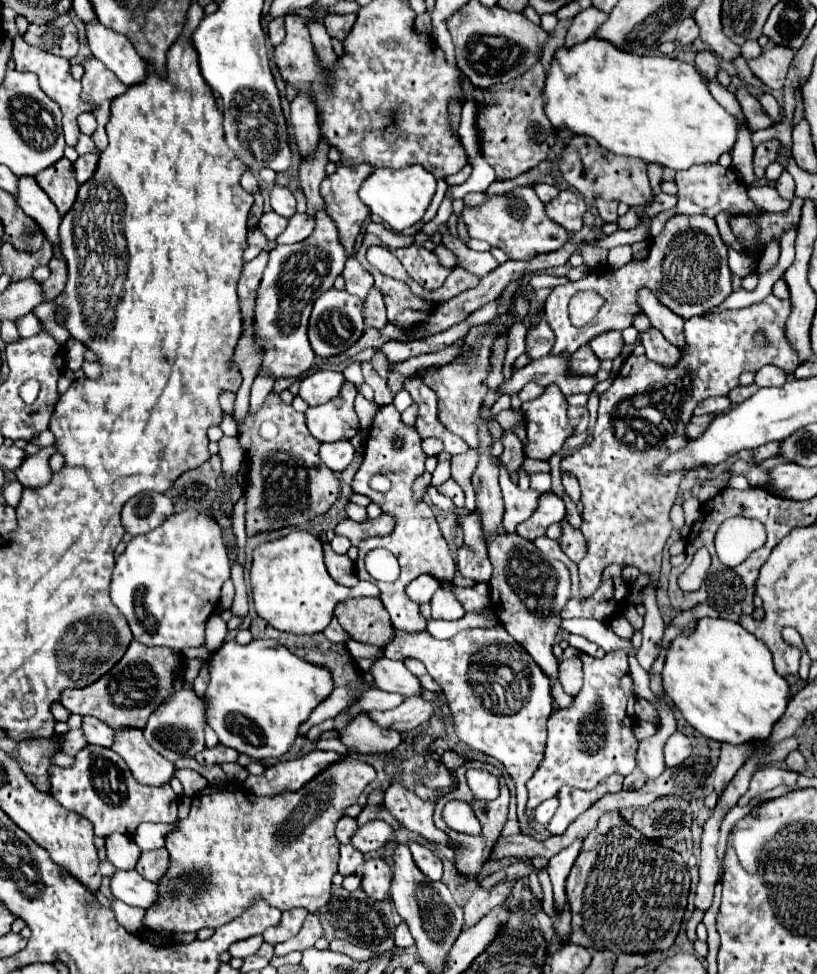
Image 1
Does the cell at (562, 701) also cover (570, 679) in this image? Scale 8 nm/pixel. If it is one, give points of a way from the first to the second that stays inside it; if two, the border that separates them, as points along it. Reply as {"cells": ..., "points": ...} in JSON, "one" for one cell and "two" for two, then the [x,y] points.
{"cells":"two","points":[[559,681],[562,685],[562,688],[564,689],[564,692],[566,694],[574,696]]}

